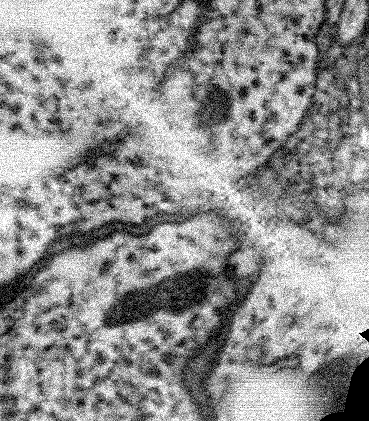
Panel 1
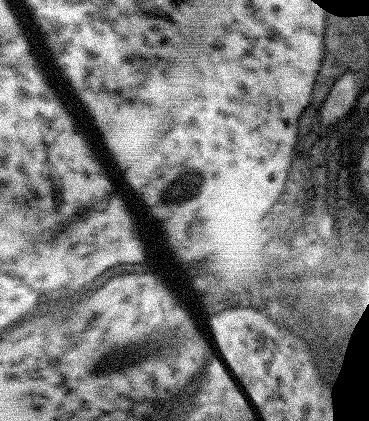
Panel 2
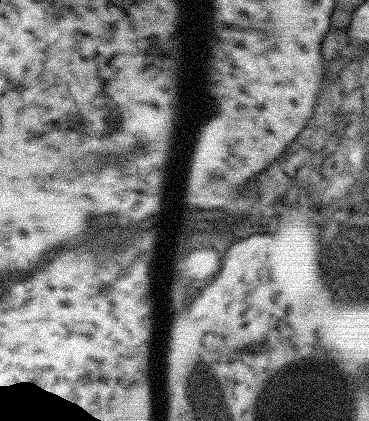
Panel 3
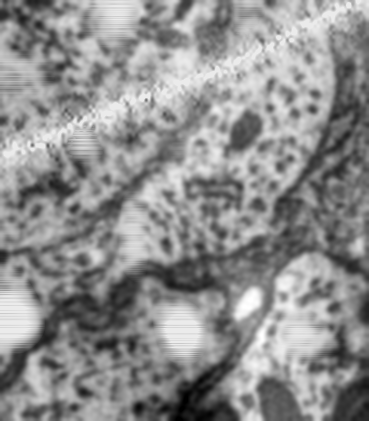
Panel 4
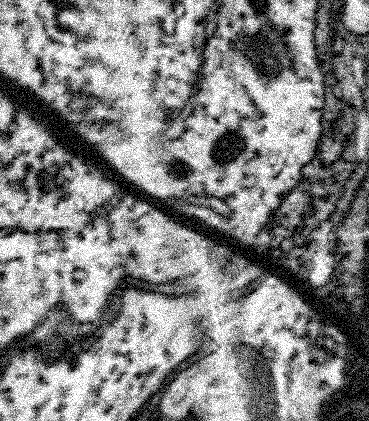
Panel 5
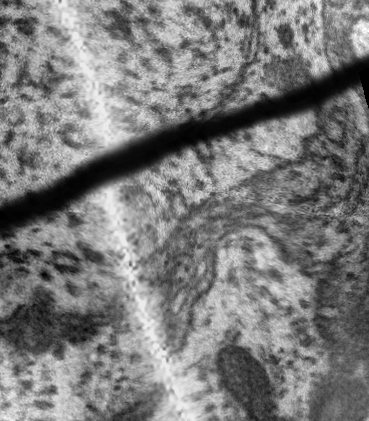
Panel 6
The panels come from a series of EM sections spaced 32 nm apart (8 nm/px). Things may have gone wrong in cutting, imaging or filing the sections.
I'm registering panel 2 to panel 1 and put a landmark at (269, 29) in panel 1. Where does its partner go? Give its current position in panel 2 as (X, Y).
(253, 113)

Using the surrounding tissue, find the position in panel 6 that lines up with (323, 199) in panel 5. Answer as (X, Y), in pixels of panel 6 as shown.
(341, 180)

